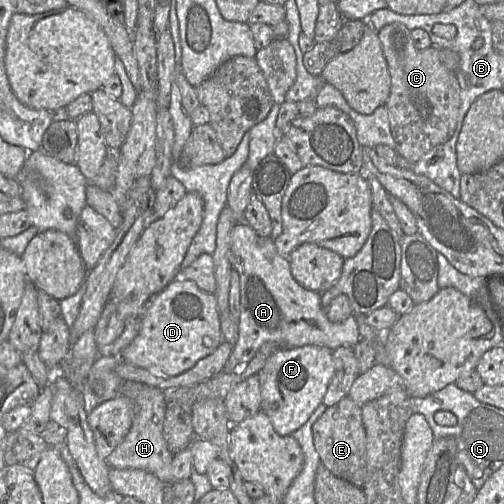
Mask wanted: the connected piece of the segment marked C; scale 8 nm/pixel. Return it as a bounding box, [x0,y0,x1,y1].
[377,24,461,163]

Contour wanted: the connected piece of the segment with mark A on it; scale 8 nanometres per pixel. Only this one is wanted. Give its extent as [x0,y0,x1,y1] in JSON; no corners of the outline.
[222,220,361,372]

